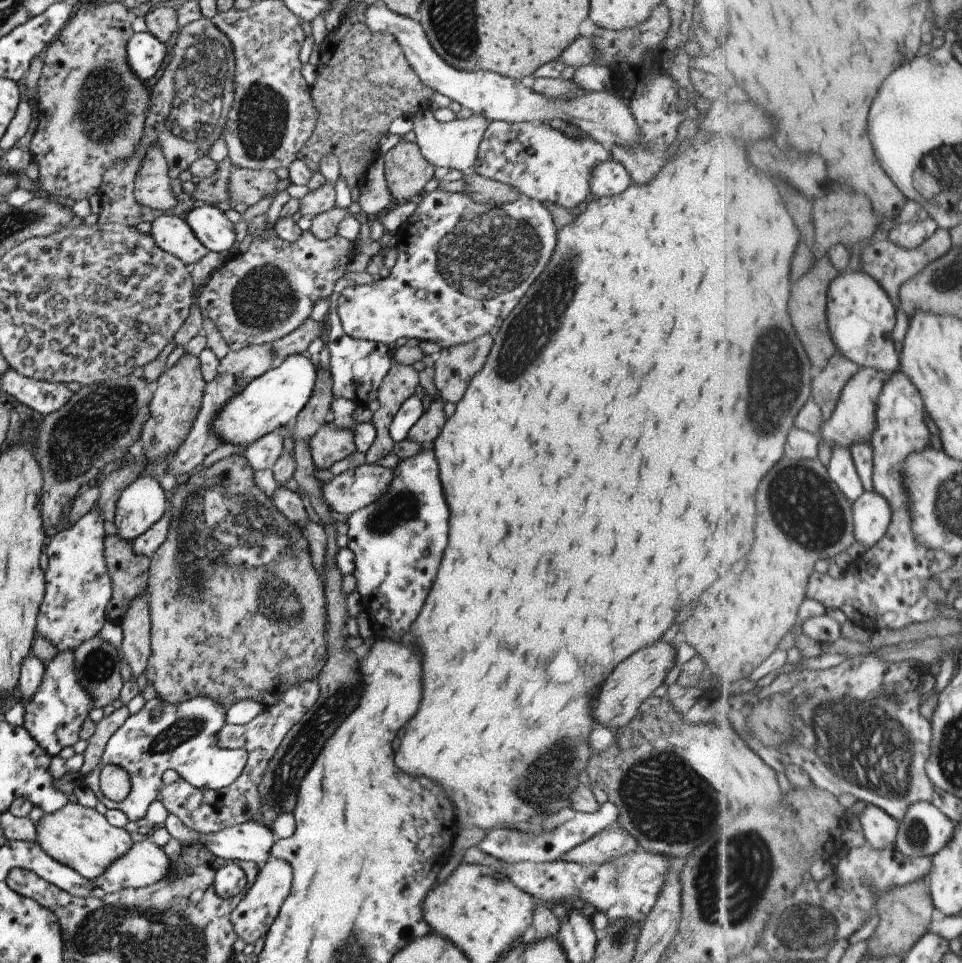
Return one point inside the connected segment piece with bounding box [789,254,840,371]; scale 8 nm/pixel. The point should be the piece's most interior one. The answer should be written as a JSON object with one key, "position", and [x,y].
{"position":[808,306]}

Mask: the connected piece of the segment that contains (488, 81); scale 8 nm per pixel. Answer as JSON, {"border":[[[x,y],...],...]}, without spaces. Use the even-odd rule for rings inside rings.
{"border":[[[375,4],[367,5],[363,8],[363,19],[365,26],[369,32],[389,32],[393,36],[393,40],[399,44],[401,52],[403,52],[405,61],[409,67],[415,72],[415,75],[421,80],[423,86],[431,88],[434,92],[440,93],[447,97],[450,101],[458,103],[464,113],[479,114],[485,118],[485,122],[502,121],[511,123],[519,122],[543,122],[543,123],[564,123],[573,124],[580,128],[592,140],[601,144],[605,149],[609,150],[610,146],[621,144],[621,146],[631,146],[631,142],[635,142],[635,138],[639,138],[638,127],[635,126],[634,119],[631,118],[629,108],[621,99],[615,98],[609,91],[581,91],[577,96],[561,96],[561,98],[545,98],[541,94],[535,94],[531,88],[525,88],[520,80],[513,80],[513,78],[505,78],[499,74],[493,74],[487,70],[479,71],[461,71],[455,70],[451,66],[447,66],[435,52],[430,48],[429,42],[425,37],[425,32],[419,22],[411,20],[409,17],[403,17],[395,14],[395,12],[383,6]]]}

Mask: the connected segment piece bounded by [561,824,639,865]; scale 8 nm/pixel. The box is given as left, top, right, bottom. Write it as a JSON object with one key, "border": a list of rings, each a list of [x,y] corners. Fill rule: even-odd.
{"border":[[[613,824],[583,843],[574,846],[561,858],[567,858],[574,863],[592,865],[609,861],[638,849],[636,840],[628,832]]]}

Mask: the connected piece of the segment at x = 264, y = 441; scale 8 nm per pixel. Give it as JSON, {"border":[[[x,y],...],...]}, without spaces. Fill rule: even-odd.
{"border":[[[277,432],[258,438],[243,450],[243,456],[253,470],[271,468],[283,451],[283,438]]]}

